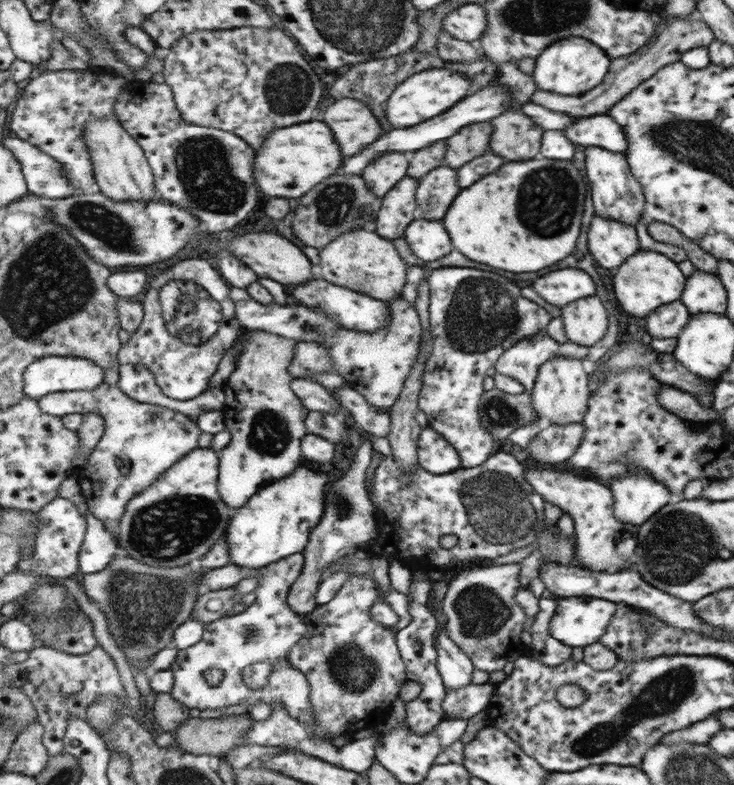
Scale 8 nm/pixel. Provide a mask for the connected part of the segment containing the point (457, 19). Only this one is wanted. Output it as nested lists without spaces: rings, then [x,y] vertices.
[[[477,3],[464,4],[454,10],[444,20],[444,28],[455,38],[474,44],[486,32],[488,25],[487,9]]]

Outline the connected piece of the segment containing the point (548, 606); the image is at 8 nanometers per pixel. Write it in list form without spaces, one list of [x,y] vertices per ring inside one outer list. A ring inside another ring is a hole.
[[[538,597],[538,614],[529,631],[532,642],[527,653],[547,666],[557,666],[569,659],[571,654],[571,647],[566,647],[550,635],[548,626],[554,612],[555,601]]]

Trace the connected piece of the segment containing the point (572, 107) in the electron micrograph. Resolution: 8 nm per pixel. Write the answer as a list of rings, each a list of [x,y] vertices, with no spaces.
[[[696,9],[687,16],[673,17],[661,14],[661,26],[655,30],[655,35],[639,50],[631,55],[612,59],[610,62],[609,74],[603,79],[603,84],[599,83],[597,88],[593,87],[583,95],[559,96],[551,92],[535,92],[535,104],[553,110],[553,112],[563,112],[569,116],[593,116],[597,114],[607,114],[620,98],[631,92],[640,82],[653,76],[660,68],[671,62],[679,61],[683,52],[698,46],[706,47],[713,39],[714,32],[706,25],[699,16]]]

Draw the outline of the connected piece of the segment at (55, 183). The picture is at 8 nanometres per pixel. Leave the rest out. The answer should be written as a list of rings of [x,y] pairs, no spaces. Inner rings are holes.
[[[17,136],[3,138],[3,144],[20,160],[31,192],[50,200],[80,194],[68,181],[65,165],[38,146]]]

